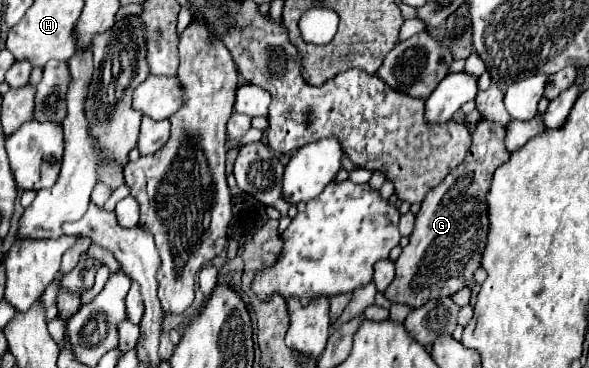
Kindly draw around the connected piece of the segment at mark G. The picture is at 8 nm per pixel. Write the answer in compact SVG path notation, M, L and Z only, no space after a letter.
M482 119L472 133L472 147L464 163L448 173L436 189L428 191L416 215L410 243L396 261L396 279L386 291L386 297L392 303L422 307L432 299L452 297L472 281L480 267L480 255L484 253L488 237L488 187L492 185L496 167L510 157L504 147L504 135L506 125L496 127L492 121Z

